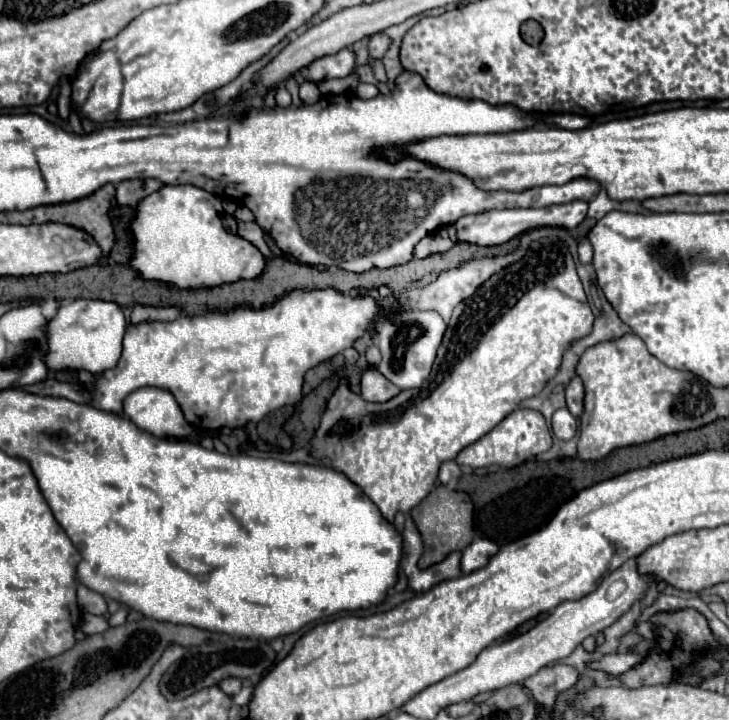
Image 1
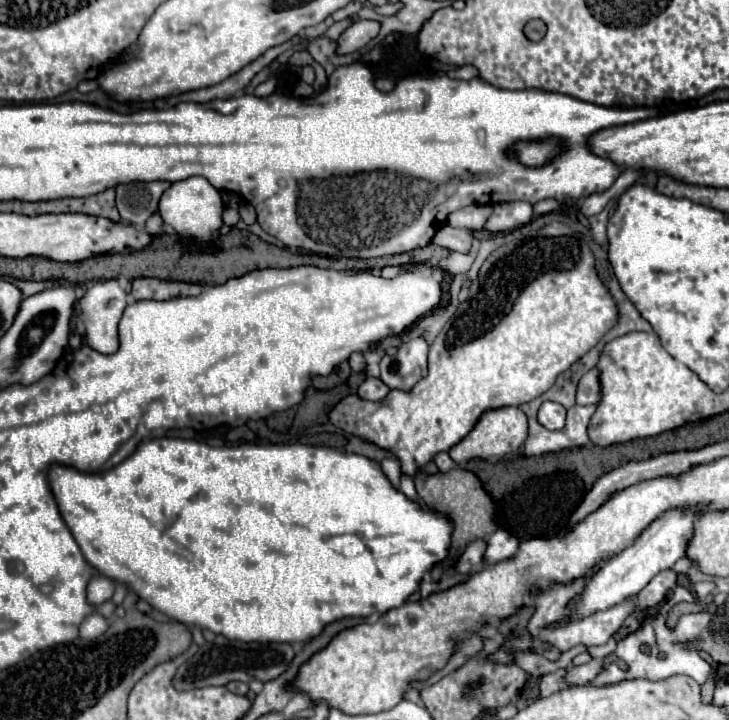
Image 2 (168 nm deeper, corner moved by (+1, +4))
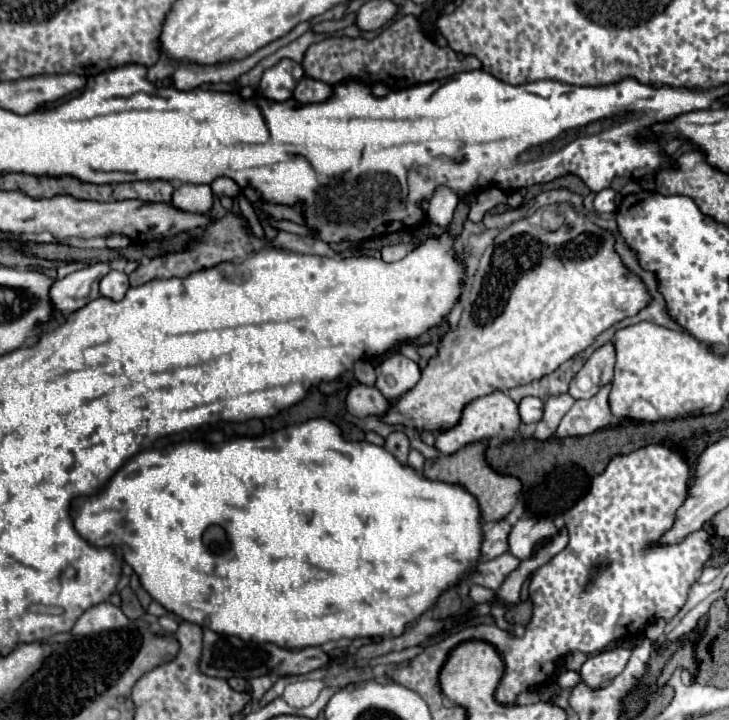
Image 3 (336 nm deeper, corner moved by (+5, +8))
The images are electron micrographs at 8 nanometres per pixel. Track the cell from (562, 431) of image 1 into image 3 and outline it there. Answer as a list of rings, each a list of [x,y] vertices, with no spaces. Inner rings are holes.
[[[524,398],[520,404],[520,418],[524,424],[534,424],[534,422],[540,422],[542,416],[544,416],[544,402],[540,398]]]

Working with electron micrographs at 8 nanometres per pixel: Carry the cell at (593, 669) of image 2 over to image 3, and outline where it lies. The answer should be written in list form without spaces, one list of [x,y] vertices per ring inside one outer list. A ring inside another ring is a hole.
[[[628,648],[604,650],[594,656],[588,656],[588,660],[580,668],[580,678],[588,686],[600,686],[602,682],[618,676],[624,670],[628,656],[630,656]]]

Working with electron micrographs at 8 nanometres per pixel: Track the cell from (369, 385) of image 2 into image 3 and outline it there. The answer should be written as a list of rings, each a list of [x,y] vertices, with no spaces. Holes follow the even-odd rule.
[[[358,384],[346,396],[346,408],[352,416],[380,416],[388,410],[388,400],[376,390],[376,386]]]

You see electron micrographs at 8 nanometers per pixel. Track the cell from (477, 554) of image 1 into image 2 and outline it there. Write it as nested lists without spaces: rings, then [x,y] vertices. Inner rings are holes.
[[[496,530],[490,538],[488,538],[488,548],[486,548],[486,564],[498,564],[502,560],[510,560],[514,558],[514,554],[518,552],[520,540],[516,536],[512,536],[508,530]]]

